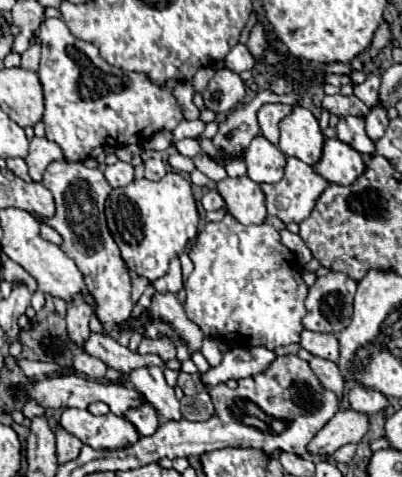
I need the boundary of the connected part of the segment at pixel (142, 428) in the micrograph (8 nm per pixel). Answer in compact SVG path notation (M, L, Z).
M144 400L144 406L140 406L140 410L128 410L126 418L136 426L136 430L142 436L150 436L158 430L160 426L160 418L156 414L156 410Z

